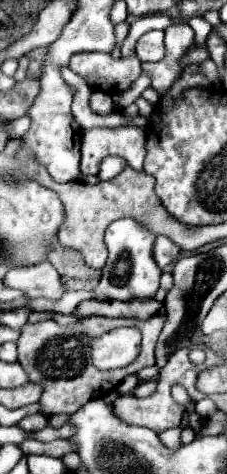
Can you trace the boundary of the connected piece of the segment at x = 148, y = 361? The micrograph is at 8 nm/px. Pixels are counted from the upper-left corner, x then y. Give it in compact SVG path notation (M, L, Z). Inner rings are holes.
M153 315L147 321L137 321L137 319L109 319L109 317L85 317L79 319L71 325L59 325L57 321L43 321L43 323L27 323L21 329L21 337L17 339L17 351L19 351L19 365L25 369L25 373L29 375L31 383L39 383L43 387L39 405L41 405L41 415L51 417L51 415L71 415L73 411L77 411L79 407L83 407L89 399L97 399L99 397L99 389L101 389L101 397L111 393L115 389L115 385L119 385L123 381L125 375L129 373L137 373L145 367L153 367L155 365L155 357L153 357L153 349L157 343L157 337L161 333L163 327L163 317ZM115 327L137 327L143 335L141 341L141 353L137 357L137 361L125 369L117 369L117 371L99 371L97 367L93 367L91 363L91 349L89 349L89 341L103 335L105 331L111 331Z

